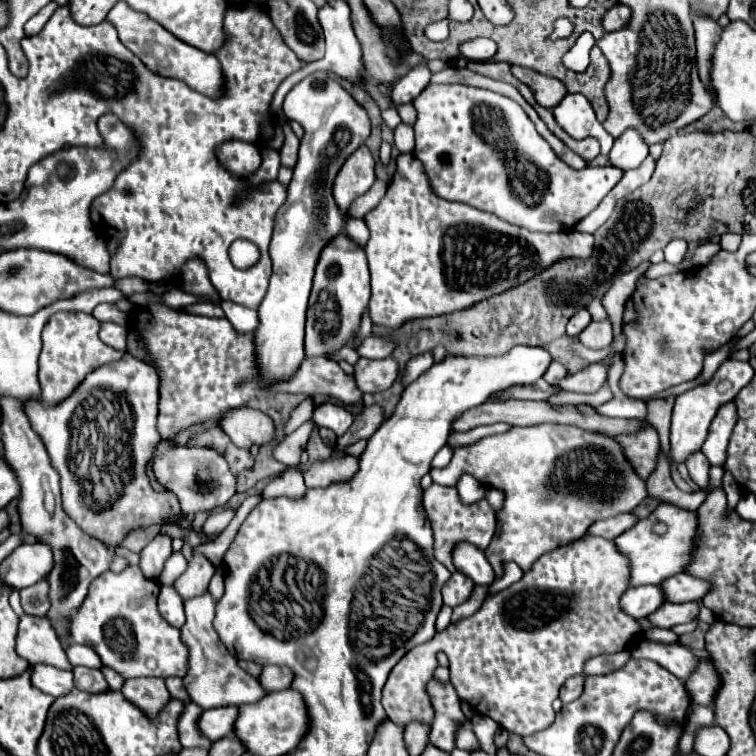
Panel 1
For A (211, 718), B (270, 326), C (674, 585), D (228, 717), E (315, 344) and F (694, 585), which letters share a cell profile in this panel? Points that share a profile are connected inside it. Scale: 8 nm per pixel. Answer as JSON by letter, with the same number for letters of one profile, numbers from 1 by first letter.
{"A":1,"B":2,"C":3,"D":1,"E":4,"F":3}

